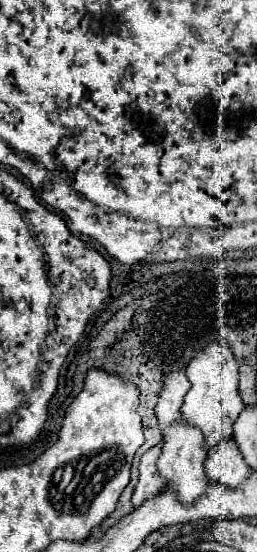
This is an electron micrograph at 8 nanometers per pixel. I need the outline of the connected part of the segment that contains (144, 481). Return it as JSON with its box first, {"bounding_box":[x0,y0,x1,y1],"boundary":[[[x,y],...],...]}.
{"bounding_box":[131,445,163,507],"boundary":[[[155,445],[153,449],[149,449],[139,463],[139,481],[135,485],[131,503],[133,507],[139,507],[143,501],[147,501],[149,497],[155,497],[157,493],[163,491],[163,479],[159,479],[159,471],[157,471],[157,457],[161,453],[161,447]]]}

